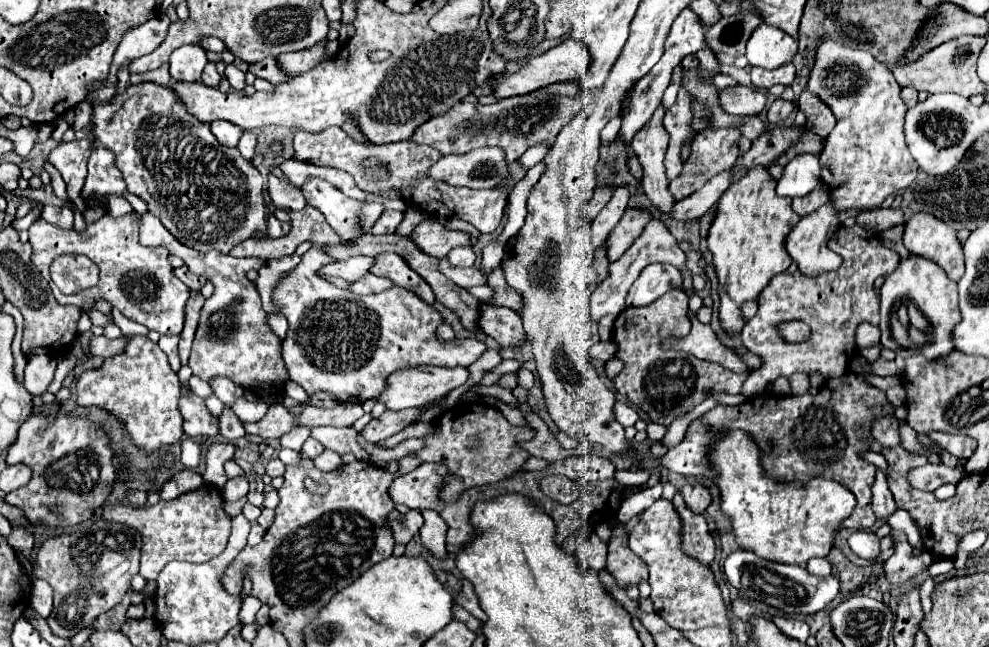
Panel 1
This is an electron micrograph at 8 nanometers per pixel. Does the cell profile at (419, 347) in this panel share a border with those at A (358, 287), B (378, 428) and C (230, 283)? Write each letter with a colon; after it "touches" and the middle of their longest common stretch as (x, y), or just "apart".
A: touches (368, 294)
B: apart
C: touches (283, 361)

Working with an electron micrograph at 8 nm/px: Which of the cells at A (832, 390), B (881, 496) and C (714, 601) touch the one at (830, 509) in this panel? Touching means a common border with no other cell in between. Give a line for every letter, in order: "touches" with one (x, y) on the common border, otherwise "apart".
A: touches (774, 479)
B: apart
C: apart

